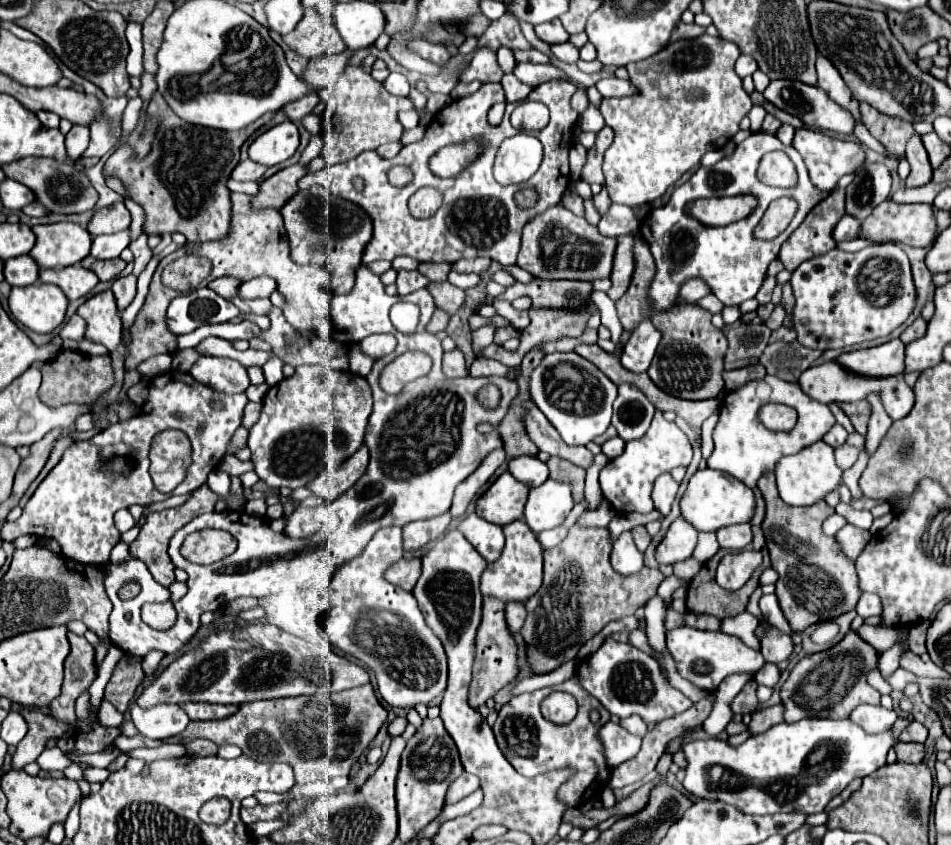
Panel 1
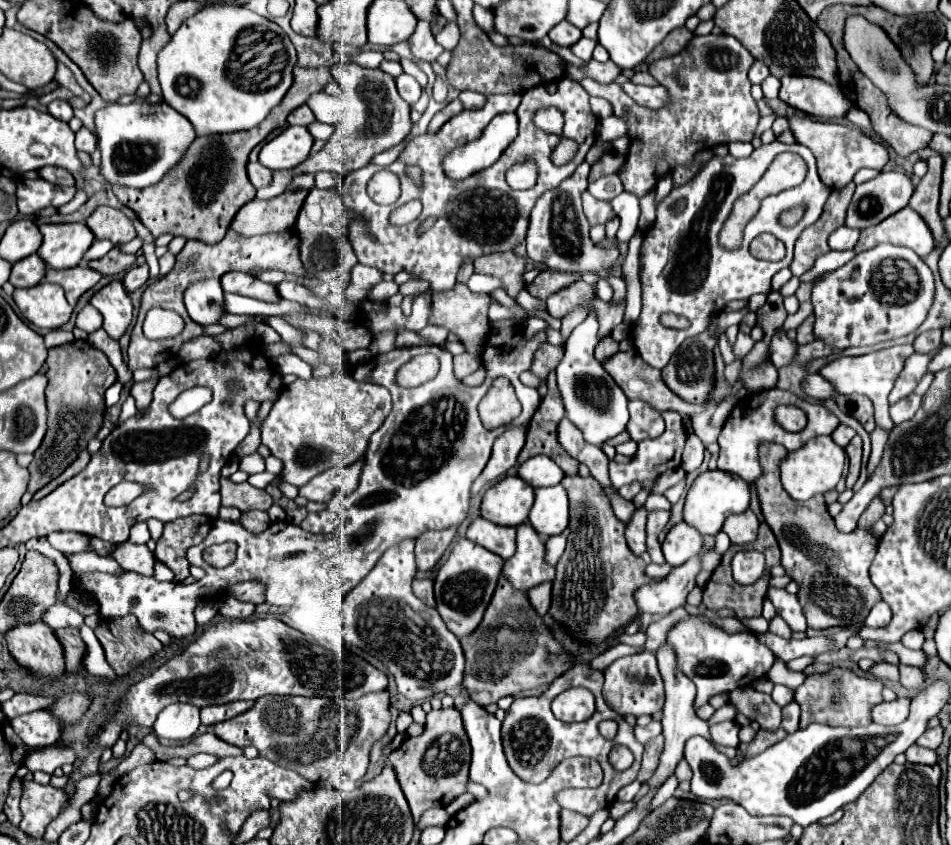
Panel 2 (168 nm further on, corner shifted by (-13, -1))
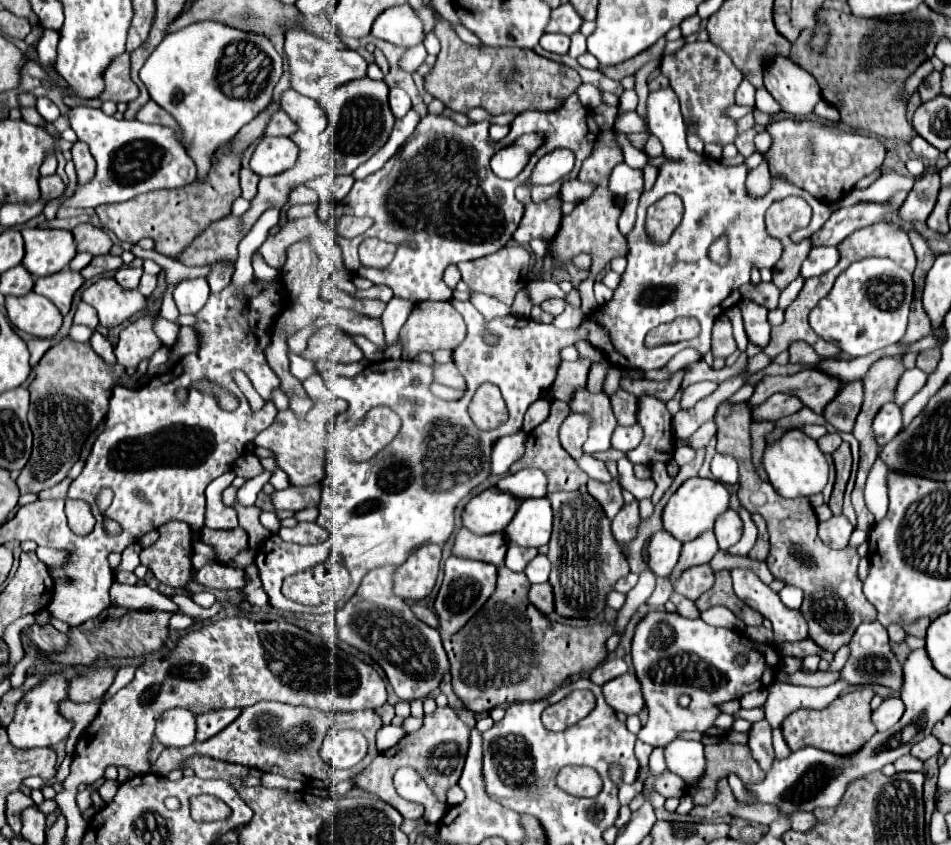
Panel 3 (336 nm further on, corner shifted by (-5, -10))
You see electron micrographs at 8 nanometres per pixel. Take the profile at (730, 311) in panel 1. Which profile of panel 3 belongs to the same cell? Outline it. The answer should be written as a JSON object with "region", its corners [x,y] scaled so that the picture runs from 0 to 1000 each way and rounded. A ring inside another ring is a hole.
{"region":[[[773,361],[762,367],[761,370],[769,380],[770,386],[772,386],[772,400],[774,400],[776,414],[778,414],[778,417],[782,417],[782,414],[784,414],[784,409],[787,409],[787,400],[784,400],[784,393],[782,393],[778,364]]]}

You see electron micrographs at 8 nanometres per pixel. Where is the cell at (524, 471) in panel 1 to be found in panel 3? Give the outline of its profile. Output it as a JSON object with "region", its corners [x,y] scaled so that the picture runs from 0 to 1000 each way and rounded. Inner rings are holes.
{"region":[[[553,554],[543,561],[534,561],[524,570],[526,580],[536,582],[545,592],[570,589],[574,587],[574,575],[576,575],[576,566],[572,563],[572,559],[564,554]]]}

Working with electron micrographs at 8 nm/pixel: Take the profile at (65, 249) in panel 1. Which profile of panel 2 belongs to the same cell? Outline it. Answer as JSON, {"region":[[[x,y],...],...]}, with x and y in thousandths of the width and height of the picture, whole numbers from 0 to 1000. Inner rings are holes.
{"region":[[[90,264],[42,266],[42,276],[46,283],[40,302],[55,318],[80,316],[99,285]]]}

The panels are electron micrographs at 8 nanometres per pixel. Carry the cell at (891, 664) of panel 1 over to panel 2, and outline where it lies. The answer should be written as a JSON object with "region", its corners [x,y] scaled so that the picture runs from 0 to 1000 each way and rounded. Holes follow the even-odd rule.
{"region":[[[959,744],[948,754],[948,763],[955,768],[970,768],[970,761],[972,761],[972,751],[967,744]]]}

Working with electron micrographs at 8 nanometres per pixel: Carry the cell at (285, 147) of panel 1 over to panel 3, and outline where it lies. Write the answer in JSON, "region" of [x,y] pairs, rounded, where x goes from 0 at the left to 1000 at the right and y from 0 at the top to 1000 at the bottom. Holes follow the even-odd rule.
{"region":[[[301,161],[275,163],[263,187],[263,199],[271,208],[288,208],[305,201],[313,189],[313,180],[313,173]]]}

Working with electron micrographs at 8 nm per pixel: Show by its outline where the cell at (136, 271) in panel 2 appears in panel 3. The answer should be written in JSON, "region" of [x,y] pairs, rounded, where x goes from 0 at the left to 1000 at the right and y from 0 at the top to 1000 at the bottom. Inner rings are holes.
{"region":[[[126,317],[122,320],[122,334],[132,341],[132,343],[141,343],[147,336],[147,327],[149,327],[149,317]]]}

